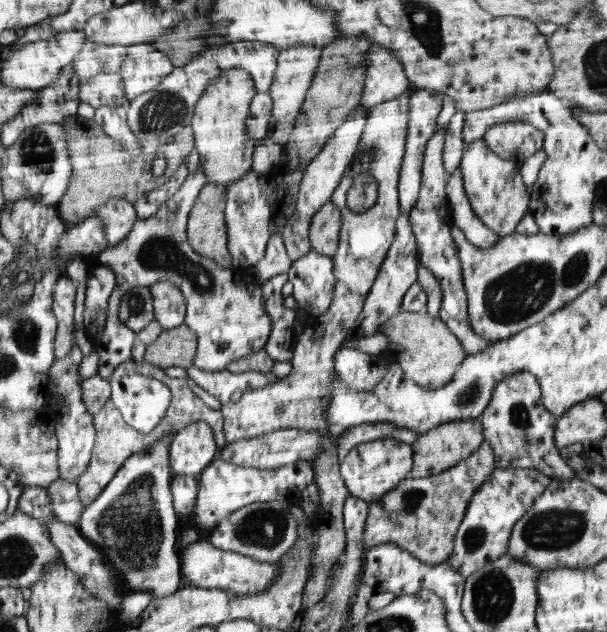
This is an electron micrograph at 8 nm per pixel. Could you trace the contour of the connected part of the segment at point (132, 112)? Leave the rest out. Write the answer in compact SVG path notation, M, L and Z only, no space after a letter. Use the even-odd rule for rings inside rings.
M243 40L228 43L223 47L211 47L209 51L194 57L187 65L175 67L153 91L134 97L126 105L127 126L143 146L143 154L151 153L159 146L162 147L182 132L183 128L190 126L193 123L198 101L207 92L208 85L232 67L244 69L251 76L256 93L268 92L274 80L279 54L274 45L260 41Z

